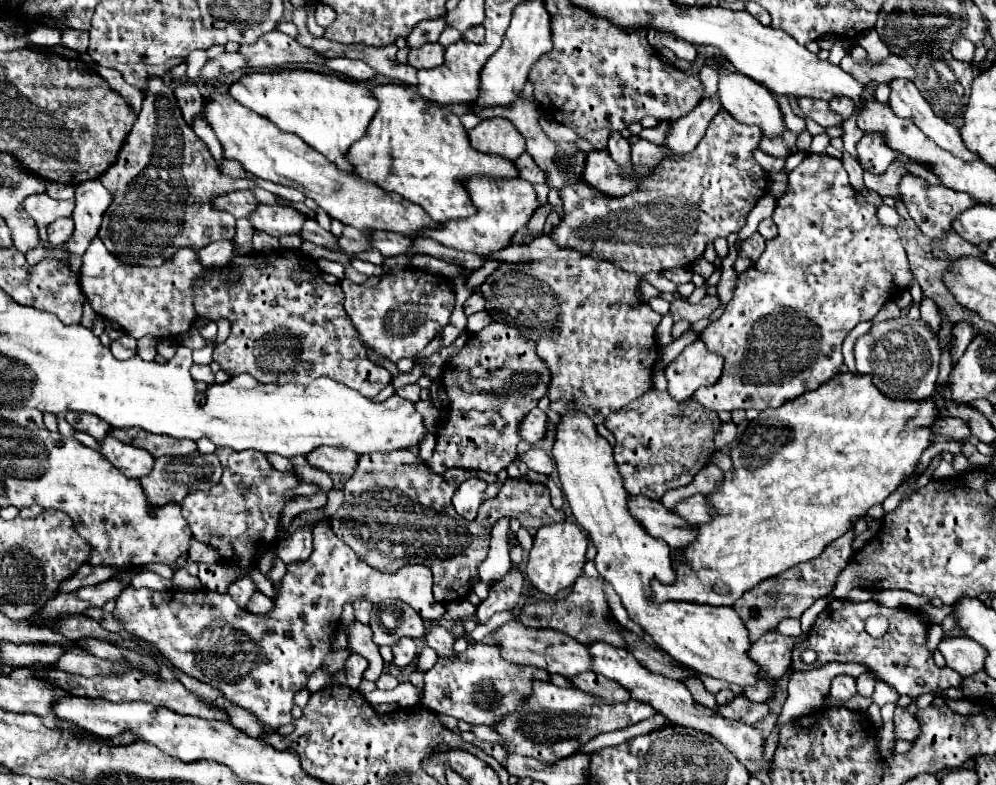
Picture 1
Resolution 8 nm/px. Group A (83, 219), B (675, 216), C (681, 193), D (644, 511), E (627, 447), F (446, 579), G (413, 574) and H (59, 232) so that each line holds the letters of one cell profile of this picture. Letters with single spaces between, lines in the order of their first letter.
A
B C
D
E
F
G
H

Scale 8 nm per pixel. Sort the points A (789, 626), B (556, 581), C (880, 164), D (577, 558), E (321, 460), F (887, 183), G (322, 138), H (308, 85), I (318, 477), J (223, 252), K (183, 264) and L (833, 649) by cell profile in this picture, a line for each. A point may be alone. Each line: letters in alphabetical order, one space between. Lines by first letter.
A
B D
C
E
F
G H
I
J
K
L

